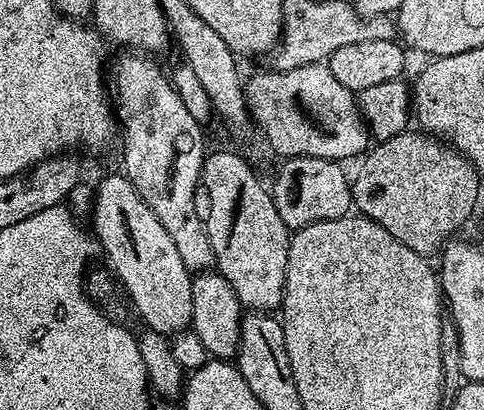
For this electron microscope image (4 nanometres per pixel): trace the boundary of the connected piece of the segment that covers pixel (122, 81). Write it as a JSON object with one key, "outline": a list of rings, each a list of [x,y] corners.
{"outline":[[[125,50],[117,61],[107,68],[107,91],[111,97],[111,107],[115,113],[116,123],[121,128],[121,164],[123,174],[135,186],[139,198],[151,206],[155,218],[159,218],[163,230],[171,234],[171,242],[175,242],[175,250],[179,250],[179,258],[183,258],[183,266],[190,270],[209,270],[214,267],[213,251],[209,235],[205,229],[202,213],[197,212],[199,204],[199,181],[201,168],[205,165],[207,147],[203,125],[191,118],[190,111],[183,107],[179,94],[175,94],[170,77],[156,64],[154,57],[142,54],[137,50]]]}

